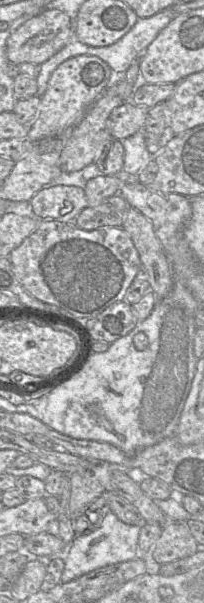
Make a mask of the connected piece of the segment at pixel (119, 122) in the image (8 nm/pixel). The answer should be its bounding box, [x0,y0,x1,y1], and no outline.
[109,103,148,139]

